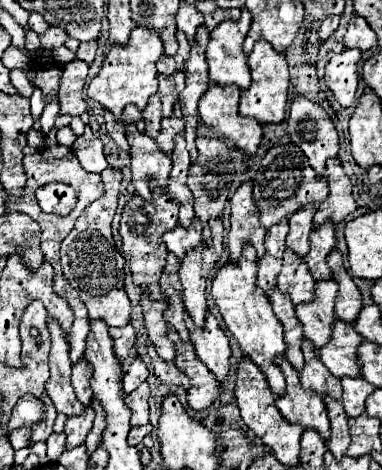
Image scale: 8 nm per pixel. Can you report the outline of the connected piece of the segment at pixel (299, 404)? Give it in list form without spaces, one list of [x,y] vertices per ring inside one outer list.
[[[279,358],[277,364],[281,366],[281,372],[287,382],[287,392],[285,396],[277,398],[277,408],[283,414],[283,418],[289,424],[299,424],[303,428],[311,428],[323,436],[327,442],[331,432],[329,432],[329,418],[327,418],[327,408],[323,404],[323,398],[311,390],[303,390],[299,384],[299,374],[295,368],[285,360]]]

